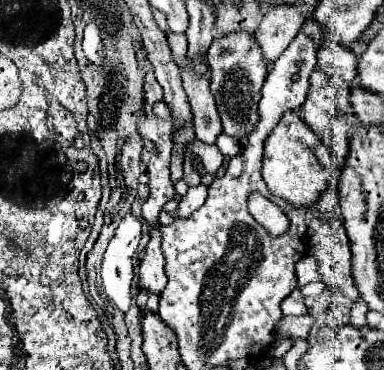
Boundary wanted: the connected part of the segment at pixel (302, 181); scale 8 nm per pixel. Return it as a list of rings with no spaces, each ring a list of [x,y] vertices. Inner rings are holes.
[[[286,111],[278,125],[264,141],[262,177],[272,195],[286,199],[294,207],[310,209],[322,197],[332,183],[332,171],[336,169],[332,151],[306,127],[306,123],[292,111]]]

